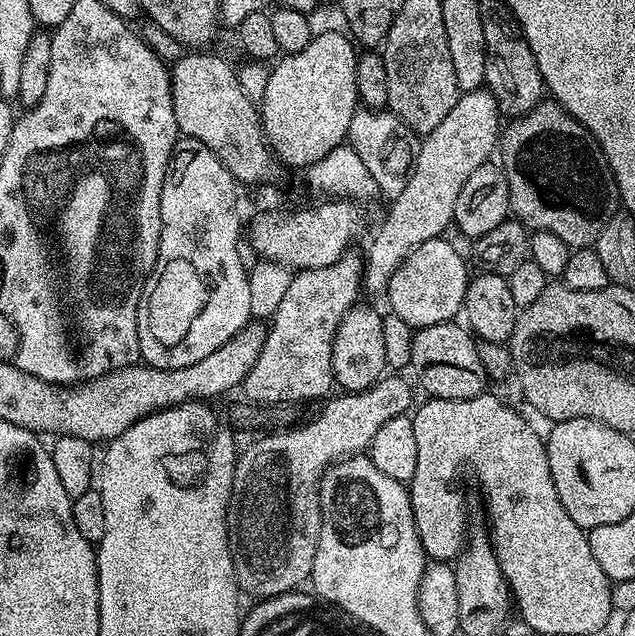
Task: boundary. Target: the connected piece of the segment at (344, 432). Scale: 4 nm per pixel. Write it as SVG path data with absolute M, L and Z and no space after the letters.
M385 375L372 388L364 389L361 393L345 392L340 395L344 397L333 396L321 404L325 405L320 413L314 414L301 429L288 427L276 431L280 433L272 433L254 442L245 453L243 450L237 456L228 504L228 542L232 548L236 584L247 596L249 593L252 599L263 599L290 593L299 590L303 586L300 584L303 581L305 584L311 578L320 534L319 484L322 471L339 462L341 457L363 454L382 423L407 414L413 408L412 389L400 377L403 376Z

